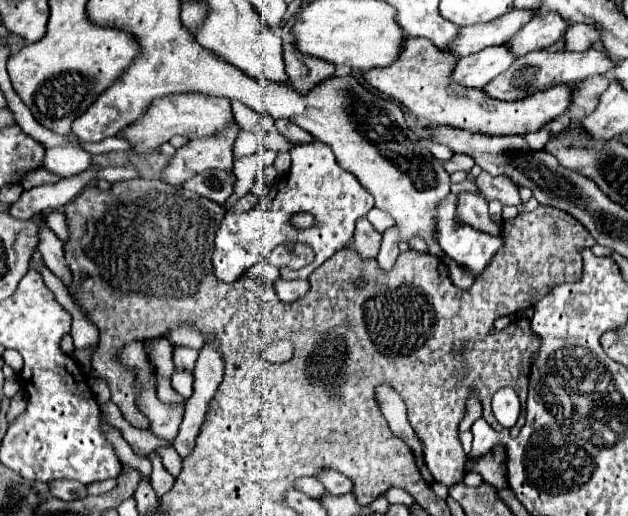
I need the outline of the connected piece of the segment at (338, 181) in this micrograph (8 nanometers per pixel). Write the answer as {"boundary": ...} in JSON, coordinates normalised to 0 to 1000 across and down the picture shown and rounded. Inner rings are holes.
{"boundary":[[[513,275],[481,279],[465,287],[465,326],[436,360],[436,384],[427,399],[404,399],[395,411],[373,415],[363,411],[344,450],[344,492],[338,492],[341,531],[354,547],[379,543],[398,516],[420,504],[436,477],[459,469],[490,473],[503,500],[494,516],[475,527],[449,523],[452,539],[490,539],[516,512],[529,492],[545,484],[557,469],[557,450],[564,450],[564,430],[592,403],[589,372],[567,349],[564,337],[545,329],[529,298],[529,291]],[[475,411],[494,411],[500,430],[494,442],[468,442],[462,422]]]}

